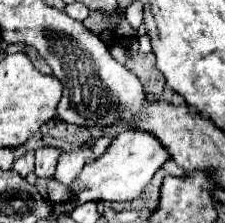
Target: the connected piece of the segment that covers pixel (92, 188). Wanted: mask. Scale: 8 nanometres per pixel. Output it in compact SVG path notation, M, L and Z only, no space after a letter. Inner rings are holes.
M129 129L129 131L123 131L101 157L97 157L93 163L87 163L71 185L63 185L55 179L49 179L47 197L55 205L71 201L73 207L83 205L85 201L103 201L103 199L105 201L131 201L143 193L151 177L167 159L169 159L167 149L153 135Z

